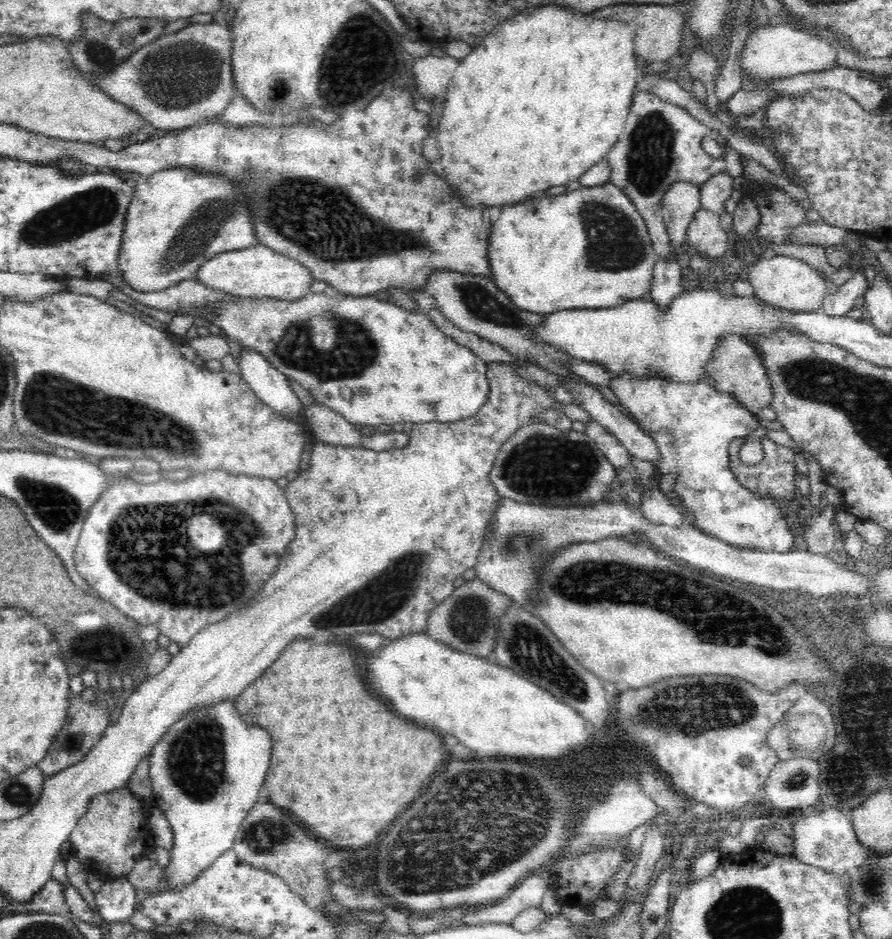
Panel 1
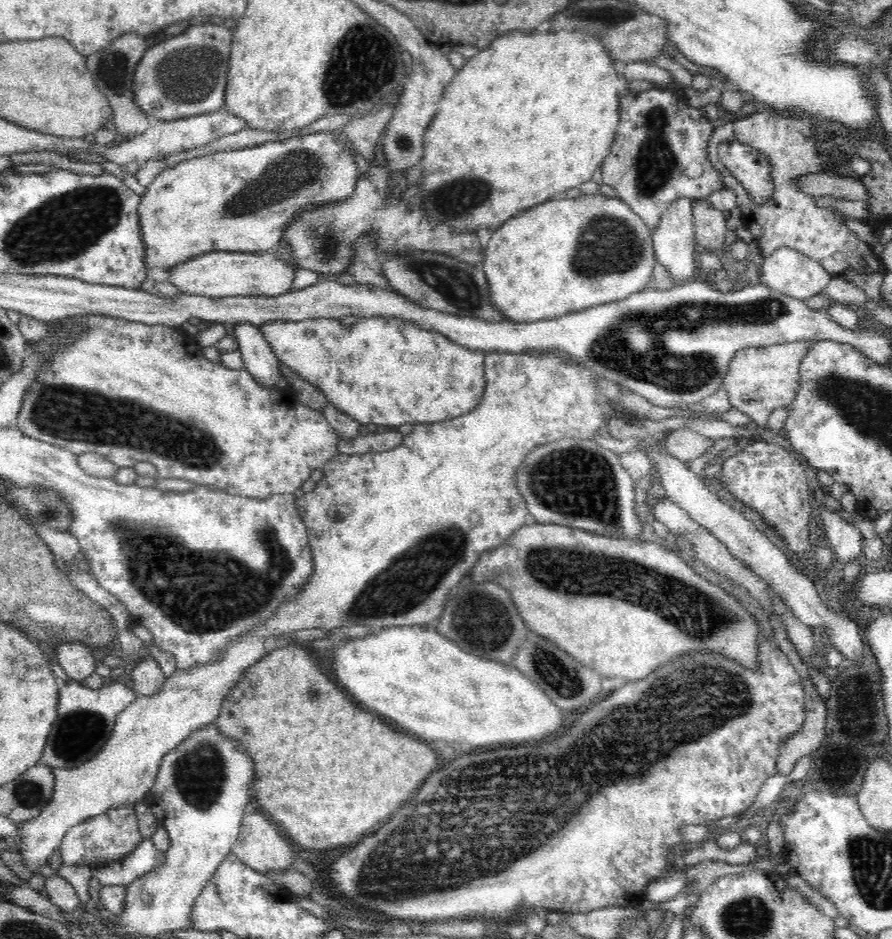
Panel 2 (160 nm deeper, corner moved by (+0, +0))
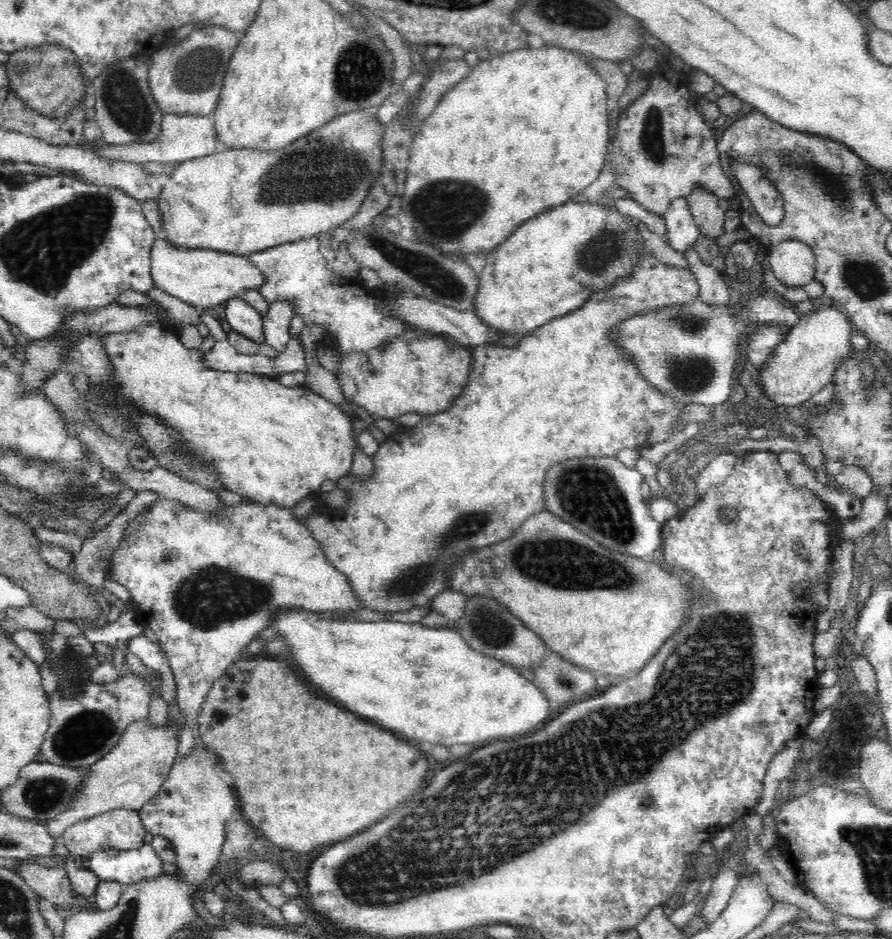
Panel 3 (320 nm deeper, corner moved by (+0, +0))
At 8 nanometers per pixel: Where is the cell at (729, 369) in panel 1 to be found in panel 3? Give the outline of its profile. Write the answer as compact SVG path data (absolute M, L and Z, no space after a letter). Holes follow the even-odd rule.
M828 301L816 311L802 315L798 324L789 330L786 340L774 348L773 358L769 361L769 364L762 371L757 371L757 380L763 386L764 393L768 395L770 401L782 406L798 406L802 402L810 400L814 394L818 394L822 388L830 384L832 376L843 360L842 358L846 358L848 354L855 352L852 343L850 343L850 338L854 333L850 322L851 320L846 312L839 312L835 306L832 306L832 302Z

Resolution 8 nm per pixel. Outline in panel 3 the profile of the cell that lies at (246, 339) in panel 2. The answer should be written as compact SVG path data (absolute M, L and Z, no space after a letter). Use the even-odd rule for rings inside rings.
M242 296L227 302L225 320L232 329L248 337L251 341L261 343L265 341L263 317Z

